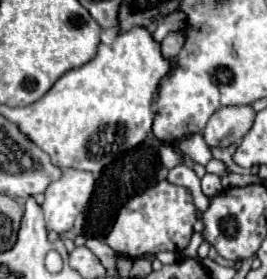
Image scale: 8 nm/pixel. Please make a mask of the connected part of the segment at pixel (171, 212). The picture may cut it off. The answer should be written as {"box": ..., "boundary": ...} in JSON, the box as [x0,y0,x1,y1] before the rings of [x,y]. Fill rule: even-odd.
{"box":[104,181,196,259],"boundary":[[[160,181],[148,191],[144,191],[142,195],[132,197],[122,207],[112,231],[106,235],[104,241],[118,255],[124,255],[130,259],[156,255],[158,251],[182,253],[190,243],[190,237],[194,233],[194,223],[196,223],[196,207],[192,201],[192,193],[186,187]]]}

